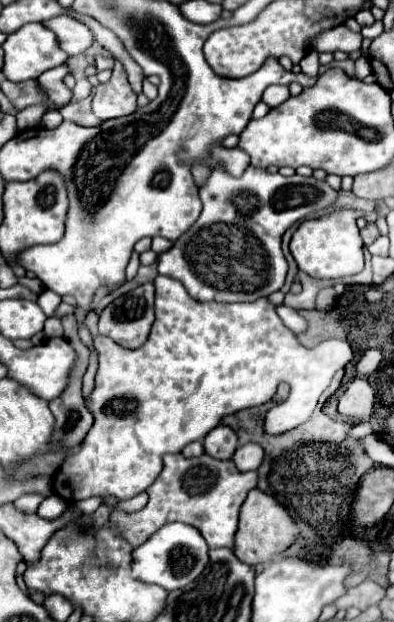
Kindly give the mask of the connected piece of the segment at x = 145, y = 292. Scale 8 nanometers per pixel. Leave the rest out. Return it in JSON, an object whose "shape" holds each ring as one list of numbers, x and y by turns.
{"shape":[[149,282,113,300,99,314,99,334,109,336,123,348,143,346,155,320,153,292,155,288]]}

